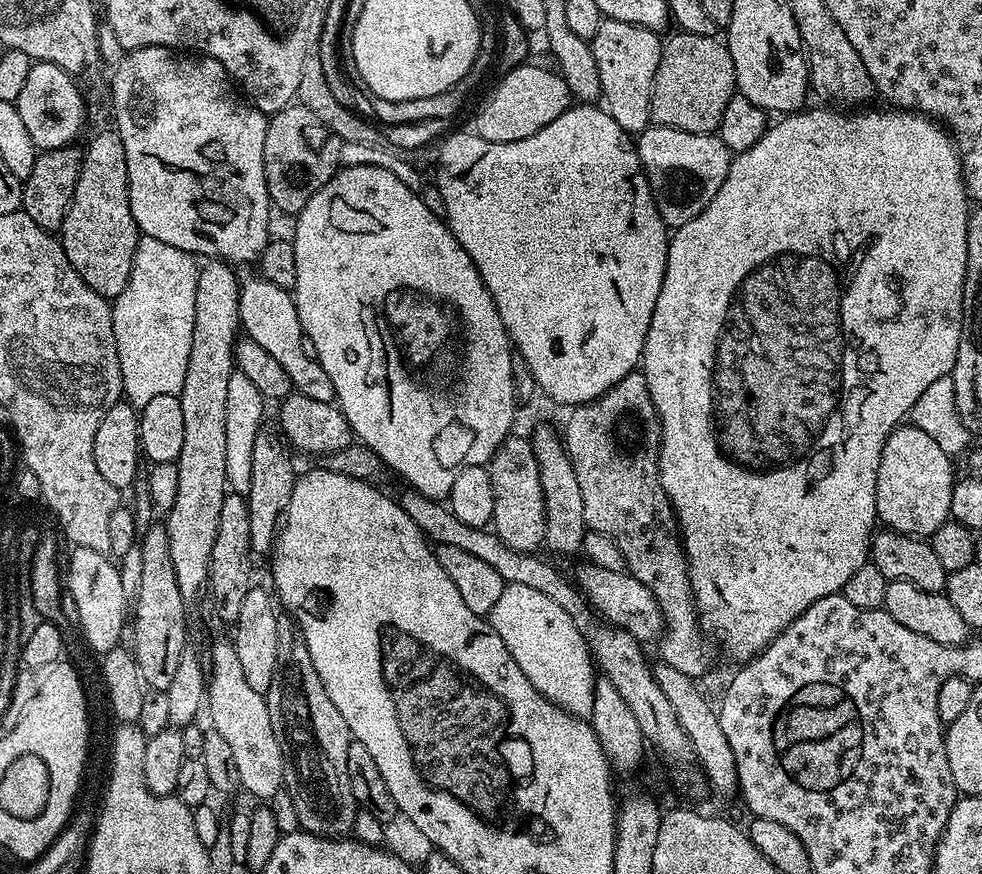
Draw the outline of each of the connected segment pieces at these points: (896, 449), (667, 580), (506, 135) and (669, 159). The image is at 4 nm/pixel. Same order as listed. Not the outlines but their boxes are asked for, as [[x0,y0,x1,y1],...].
[[876,422,953,538],[562,371,713,678],[476,62,570,144],[635,126,733,229]]

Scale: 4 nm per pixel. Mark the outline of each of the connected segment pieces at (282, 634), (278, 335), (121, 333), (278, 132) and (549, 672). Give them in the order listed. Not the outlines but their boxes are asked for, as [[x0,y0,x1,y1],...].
[[266,614,358,838],[240,274,336,404],[111,235,197,410],[264,102,341,213],[490,584,598,717]]

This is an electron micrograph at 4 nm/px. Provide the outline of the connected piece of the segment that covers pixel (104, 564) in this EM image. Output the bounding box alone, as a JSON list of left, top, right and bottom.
[66,546,130,654]

